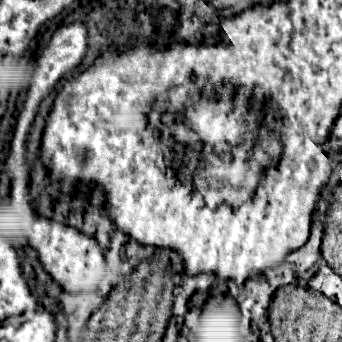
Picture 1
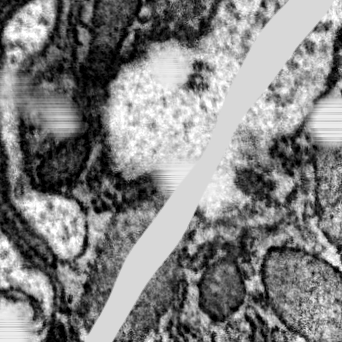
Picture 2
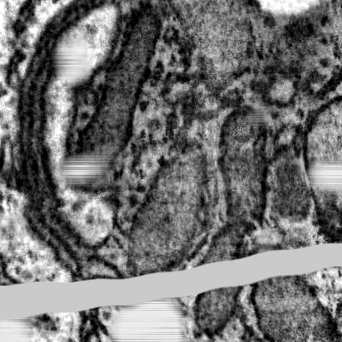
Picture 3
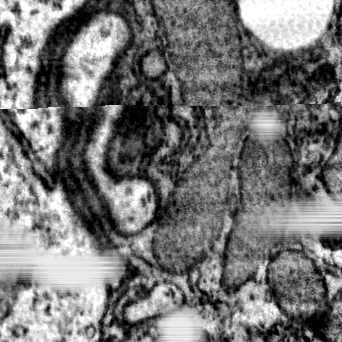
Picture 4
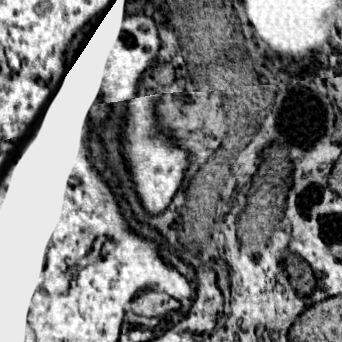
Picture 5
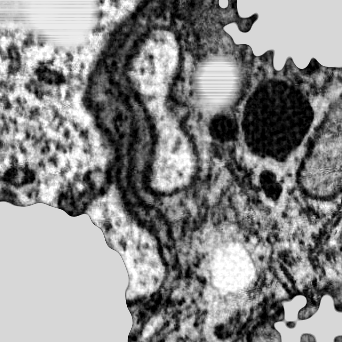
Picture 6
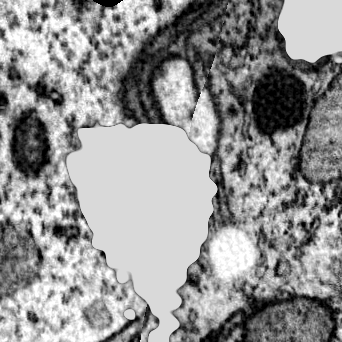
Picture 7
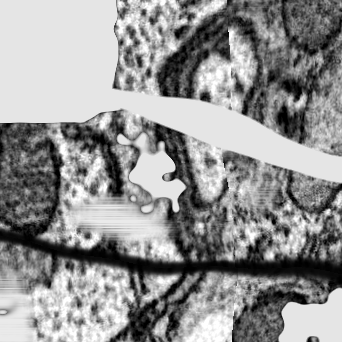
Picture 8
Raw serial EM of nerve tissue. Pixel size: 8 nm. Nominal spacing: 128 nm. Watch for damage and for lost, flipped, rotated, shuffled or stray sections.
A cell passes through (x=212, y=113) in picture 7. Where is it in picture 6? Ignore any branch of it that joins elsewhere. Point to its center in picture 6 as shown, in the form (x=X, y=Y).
(x=174, y=166)

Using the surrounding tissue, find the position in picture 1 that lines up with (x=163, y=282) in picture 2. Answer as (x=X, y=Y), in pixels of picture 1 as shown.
(x=162, y=299)

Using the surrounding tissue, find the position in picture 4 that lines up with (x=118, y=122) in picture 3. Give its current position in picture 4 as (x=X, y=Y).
(x=137, y=136)

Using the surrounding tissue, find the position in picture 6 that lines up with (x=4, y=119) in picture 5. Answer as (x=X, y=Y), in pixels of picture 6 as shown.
(x=16, y=114)

